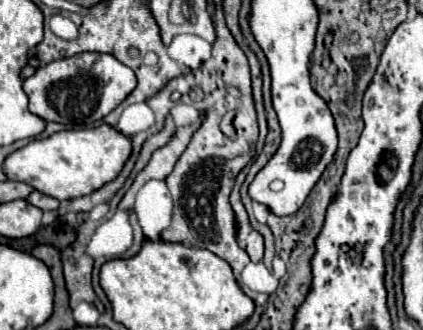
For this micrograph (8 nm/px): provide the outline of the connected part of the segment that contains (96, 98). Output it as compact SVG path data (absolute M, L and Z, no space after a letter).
M80 53L52 61L24 81L24 93L30 99L30 111L44 121L56 121L74 127L92 127L118 107L136 87L136 75L130 67L102 53Z

